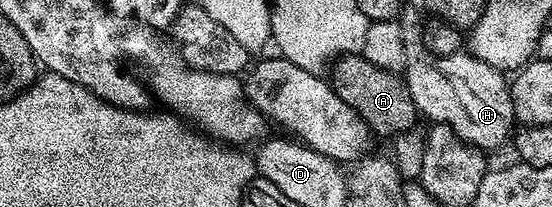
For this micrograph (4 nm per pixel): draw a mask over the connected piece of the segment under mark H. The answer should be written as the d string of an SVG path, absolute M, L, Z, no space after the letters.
M419 27L404 28L404 45L406 67L402 79L423 119L425 116L432 124L450 126L454 134L481 150L500 148L507 140L509 143L514 132L514 106L509 81L504 81L505 73L501 69L492 68L464 50L449 56L435 56L424 47Z

